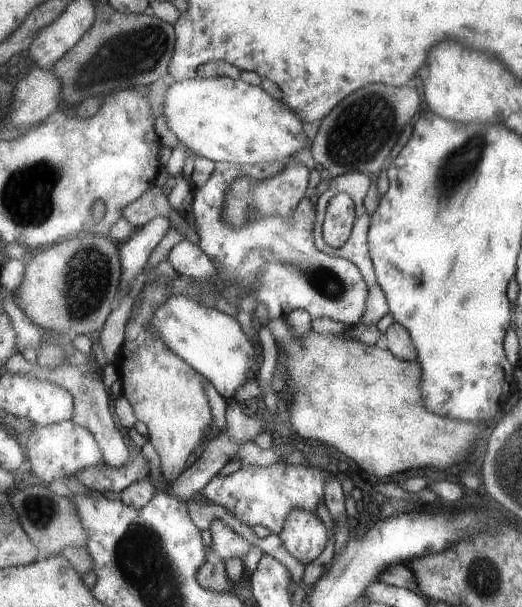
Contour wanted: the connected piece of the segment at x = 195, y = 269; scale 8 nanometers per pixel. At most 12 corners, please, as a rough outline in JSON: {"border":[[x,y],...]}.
{"border":[[189,239],[169,260],[180,275],[203,279],[218,274],[208,253]]}

